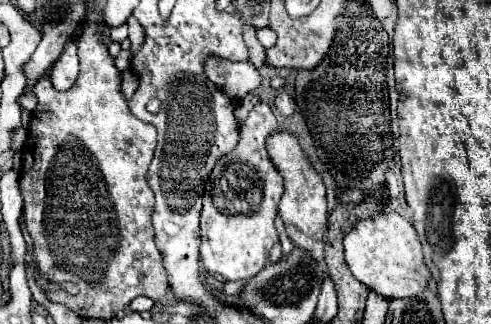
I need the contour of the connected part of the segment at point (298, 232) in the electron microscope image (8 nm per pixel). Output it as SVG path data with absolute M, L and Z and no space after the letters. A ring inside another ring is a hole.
M288 130L272 132L266 140L266 148L268 148L272 164L280 170L280 176L284 180L284 194L282 194L282 200L278 206L278 214L282 216L282 220L286 224L286 232L292 238L294 246L310 252L314 242L322 240L326 234L326 224L328 224L326 186L324 186L320 174L310 164L308 156L304 154L298 138L292 132L288 132Z

